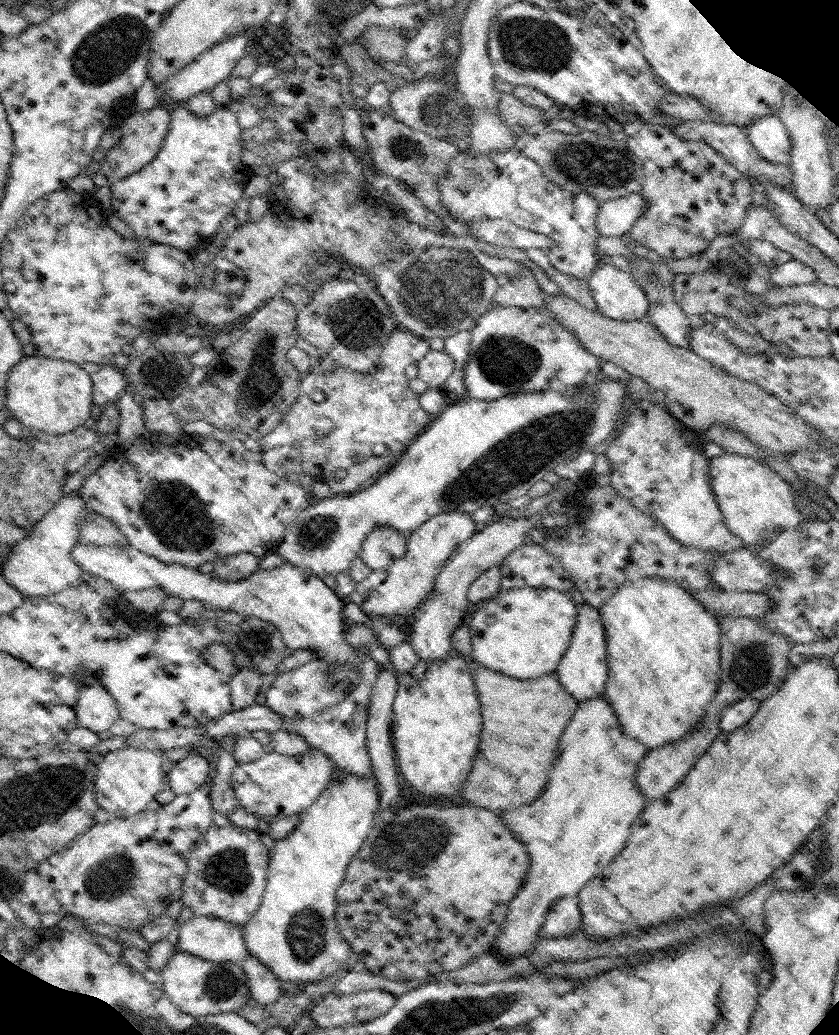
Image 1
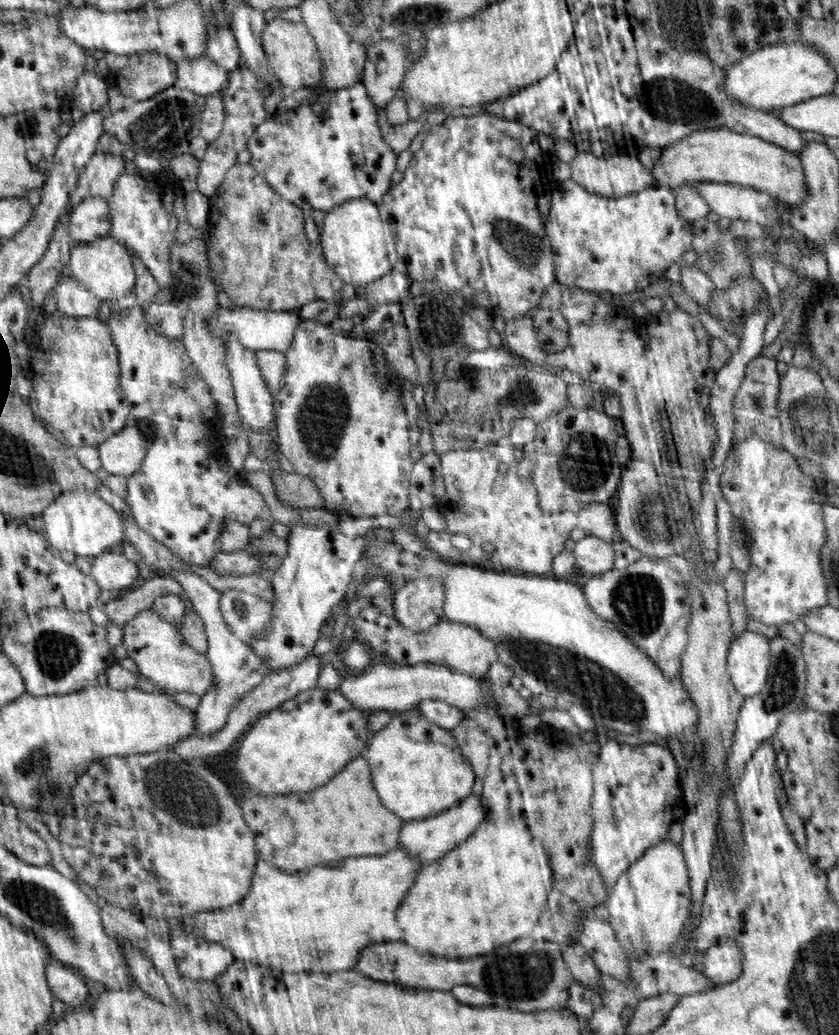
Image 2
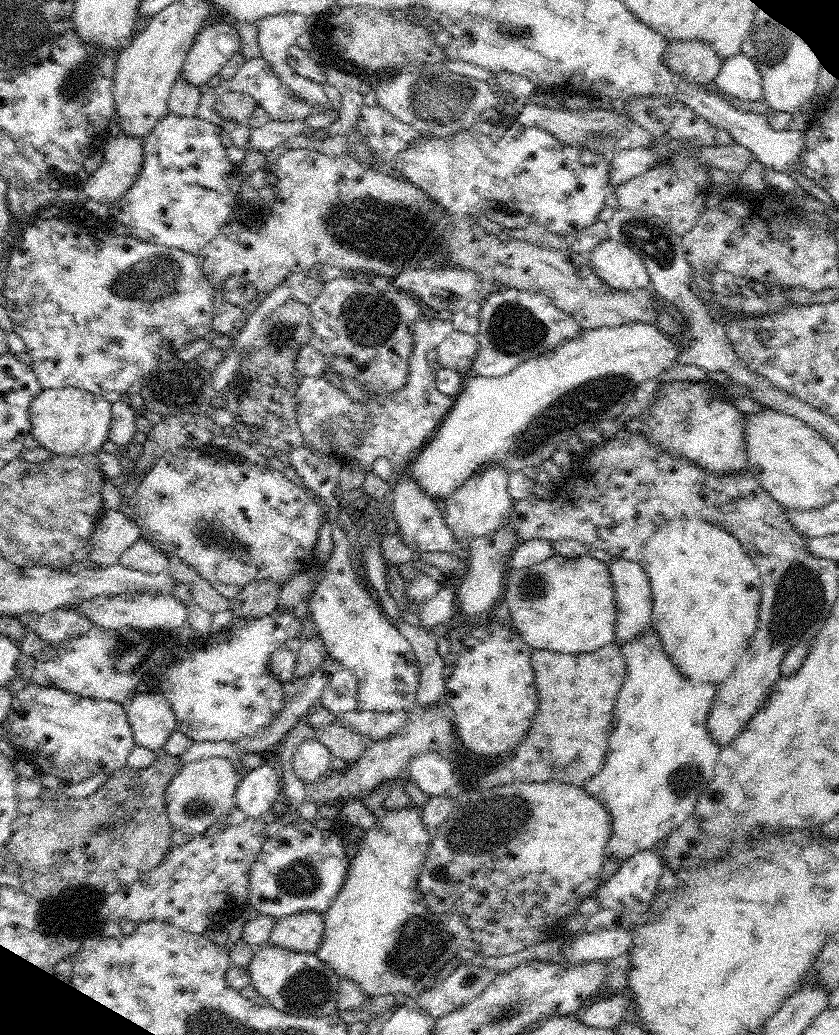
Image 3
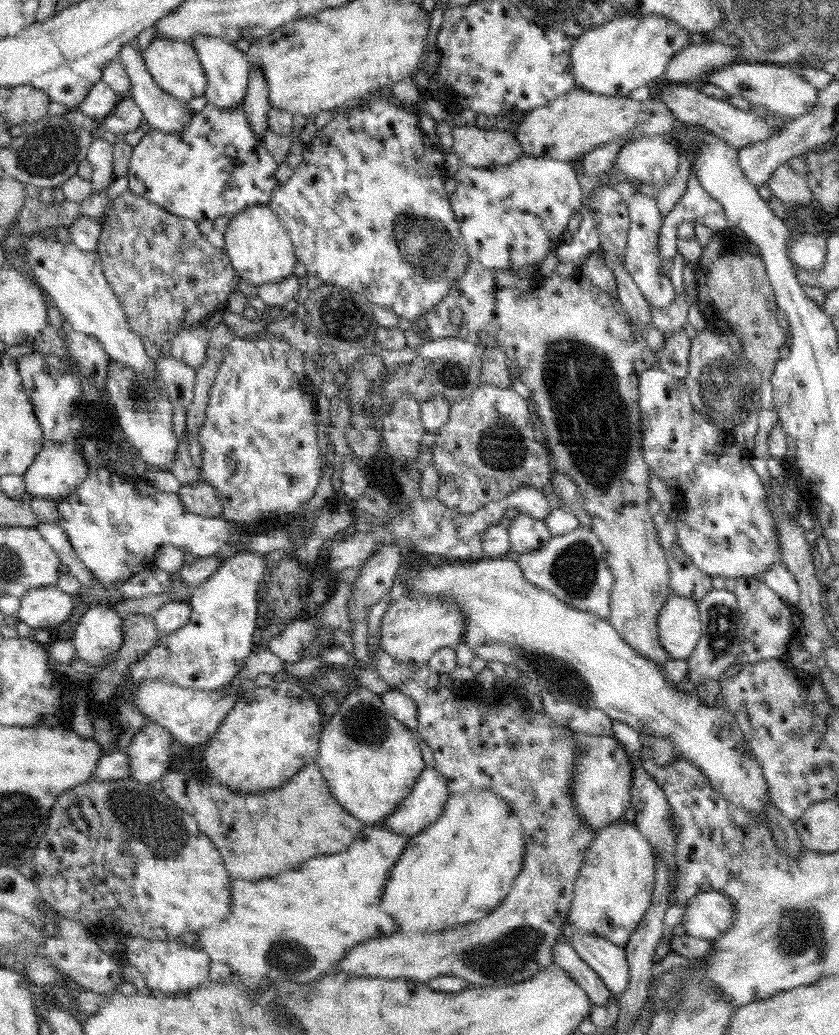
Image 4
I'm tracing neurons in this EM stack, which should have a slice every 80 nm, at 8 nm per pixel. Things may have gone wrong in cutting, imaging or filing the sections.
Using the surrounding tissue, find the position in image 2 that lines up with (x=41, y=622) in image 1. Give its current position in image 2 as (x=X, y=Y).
(x=161, y=361)

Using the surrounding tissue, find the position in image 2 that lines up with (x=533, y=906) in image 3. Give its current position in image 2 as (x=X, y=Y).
(x=134, y=874)

